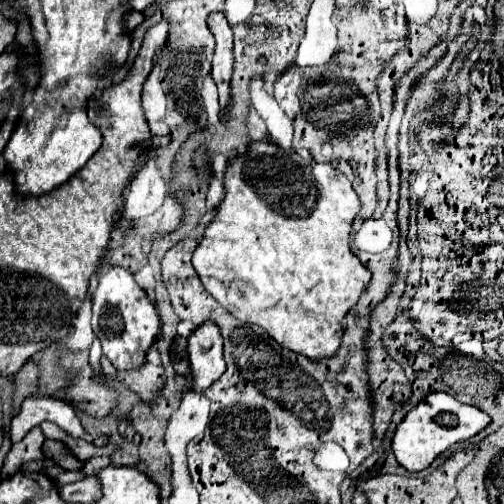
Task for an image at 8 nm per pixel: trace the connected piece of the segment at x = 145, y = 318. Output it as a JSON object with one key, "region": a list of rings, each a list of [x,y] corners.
{"region":[[[108,267],[98,275],[98,287],[92,295],[94,313],[92,329],[102,341],[104,355],[112,361],[116,369],[140,367],[146,359],[148,347],[160,335],[160,317],[150,303],[146,291],[134,281],[132,273],[124,267]]]}

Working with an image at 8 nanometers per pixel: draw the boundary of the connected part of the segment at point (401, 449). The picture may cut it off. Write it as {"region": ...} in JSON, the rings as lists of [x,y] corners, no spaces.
{"region":[[[434,391],[426,395],[418,405],[414,405],[406,413],[406,417],[396,425],[396,431],[392,437],[392,451],[396,455],[398,465],[416,473],[416,471],[426,469],[450,445],[474,437],[478,431],[488,427],[488,423],[490,419],[484,411],[472,405],[460,403],[444,391]]]}

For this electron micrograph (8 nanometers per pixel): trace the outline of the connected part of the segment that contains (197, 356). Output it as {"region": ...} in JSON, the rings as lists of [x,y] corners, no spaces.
{"region":[[[214,323],[200,325],[188,339],[188,361],[190,361],[190,389],[208,389],[224,371],[226,363],[222,357],[222,335]]]}

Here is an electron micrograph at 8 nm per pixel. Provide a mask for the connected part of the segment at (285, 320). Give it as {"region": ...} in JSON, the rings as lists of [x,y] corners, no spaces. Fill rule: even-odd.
{"region":[[[252,141],[246,153],[234,155],[222,179],[224,199],[192,255],[202,285],[240,323],[264,327],[282,347],[316,361],[334,355],[340,347],[342,319],[356,305],[370,279],[370,271],[348,245],[350,227],[360,209],[350,181],[334,165],[306,161],[270,141]]]}

